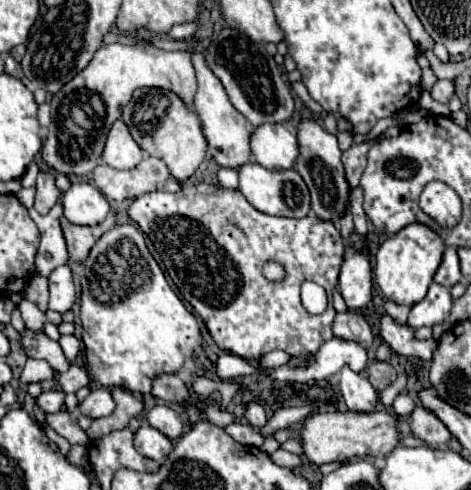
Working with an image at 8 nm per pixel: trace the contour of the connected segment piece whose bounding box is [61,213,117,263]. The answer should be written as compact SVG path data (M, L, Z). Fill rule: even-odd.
M111 213L107 217L107 221L103 221L101 225L95 225L95 227L79 227L79 225L71 225L65 217L61 217L61 227L63 227L63 235L65 235L65 241L67 241L67 251L69 251L69 257L77 263L85 263L91 247L95 245L95 241L105 233L109 231L113 225L115 225L115 213Z

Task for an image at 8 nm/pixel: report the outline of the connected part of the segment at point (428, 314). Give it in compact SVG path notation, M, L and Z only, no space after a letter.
M431 283L425 299L411 307L409 327L417 329L417 327L433 327L437 323L443 323L445 317L449 317L451 305L453 299L449 289L439 283Z

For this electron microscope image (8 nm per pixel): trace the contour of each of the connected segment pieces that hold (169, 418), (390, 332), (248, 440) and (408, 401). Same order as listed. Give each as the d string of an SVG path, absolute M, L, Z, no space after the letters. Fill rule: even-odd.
M155 405L147 413L147 423L153 425L155 429L159 429L161 433L165 433L171 441L175 441L183 435L183 421L169 405Z
M389 315L381 317L379 331L389 347L403 357L419 357L421 361L429 361L433 357L433 349L437 347L435 339L415 339L409 327L401 327L395 321L389 321Z
M239 421L227 425L225 431L227 431L235 441L239 441L241 445L255 445L255 447L261 447L261 443L263 443L263 437L259 435L257 429L253 429L251 425L243 425L243 423L239 423Z
M399 393L399 395L395 397L395 401L393 401L393 411L395 411L399 417L409 417L415 407L417 407L415 401L413 401L407 393Z

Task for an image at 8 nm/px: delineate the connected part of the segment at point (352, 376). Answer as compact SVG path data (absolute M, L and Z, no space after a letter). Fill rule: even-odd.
M343 369L339 373L339 391L349 411L371 413L379 403L379 393L369 383L369 379L359 373L353 373L351 369Z

